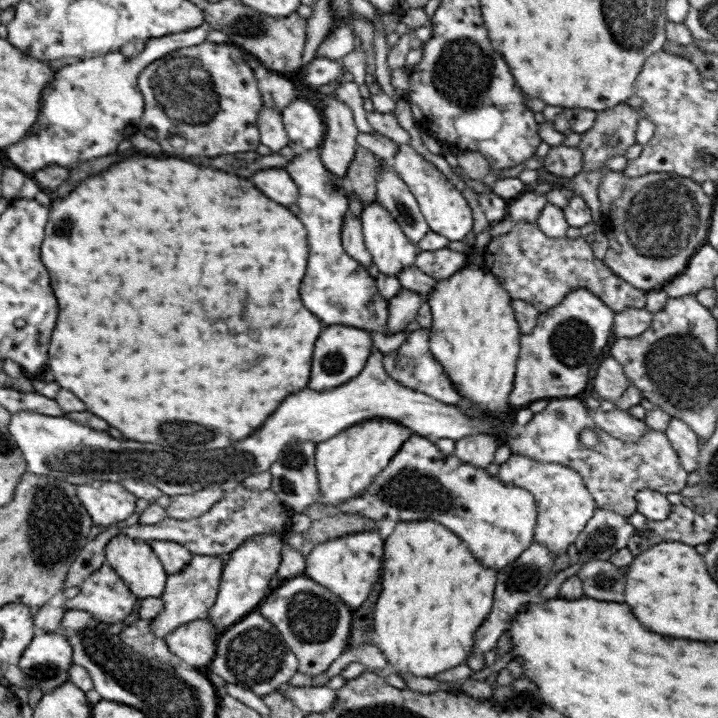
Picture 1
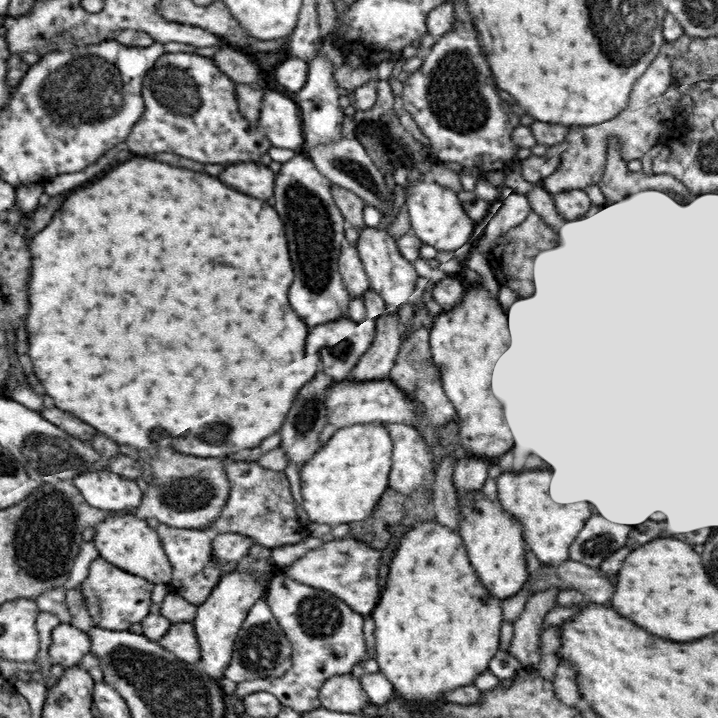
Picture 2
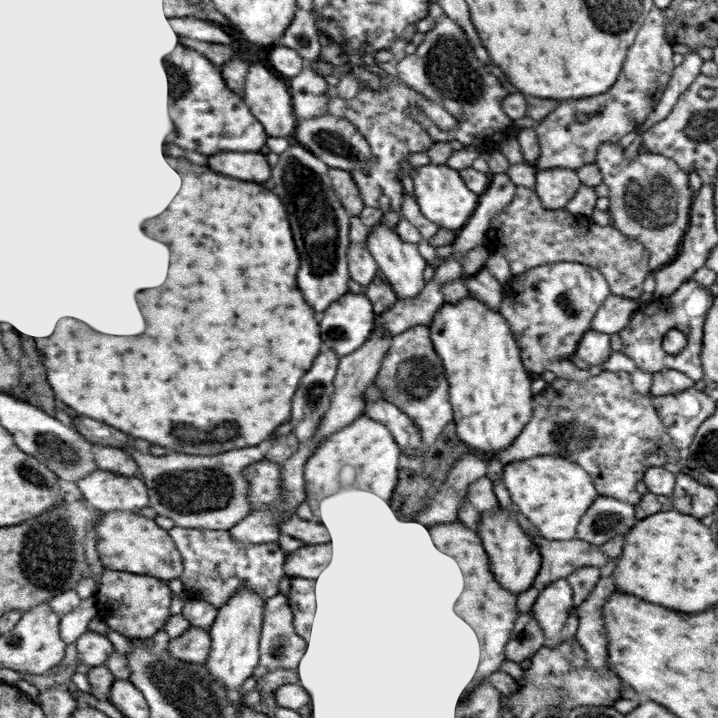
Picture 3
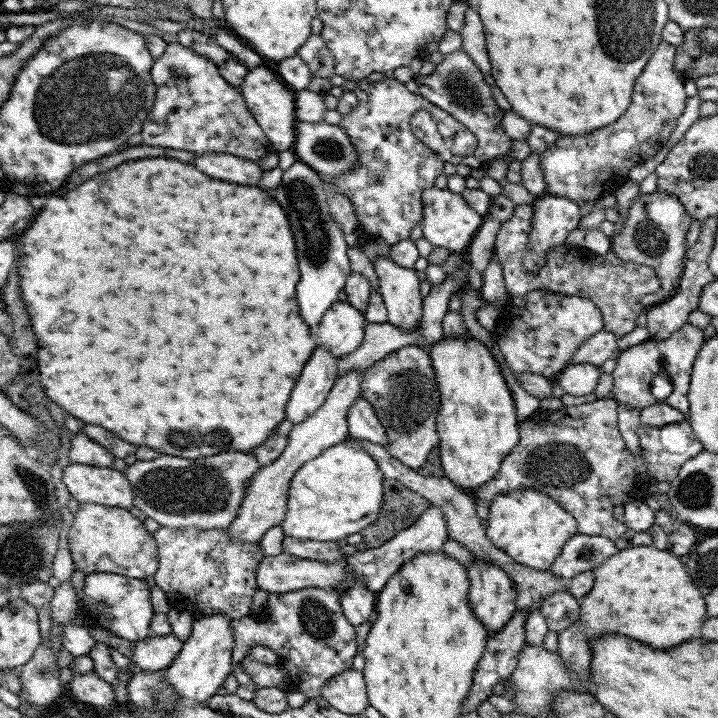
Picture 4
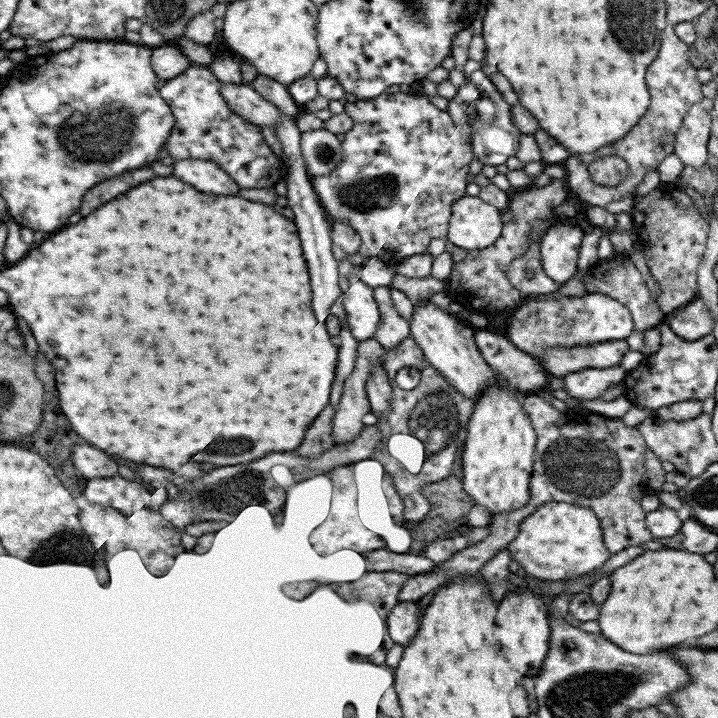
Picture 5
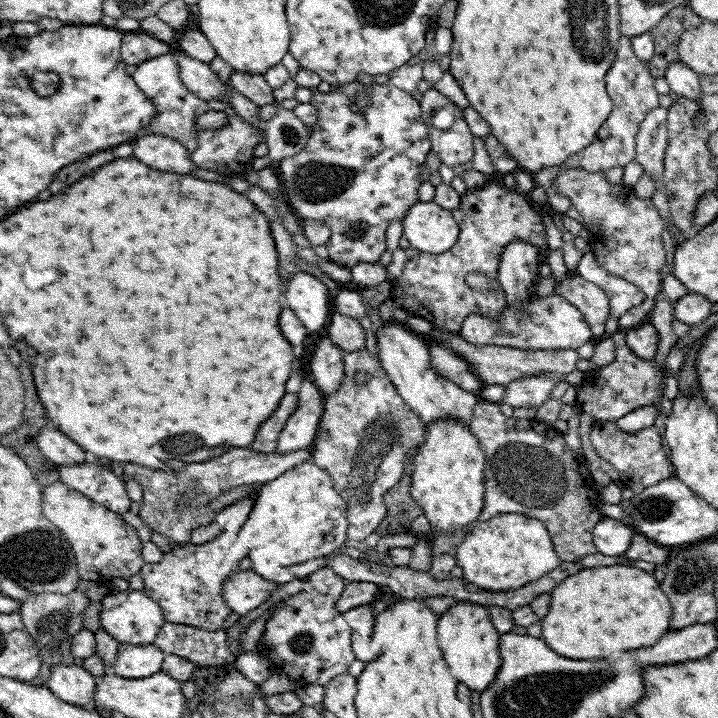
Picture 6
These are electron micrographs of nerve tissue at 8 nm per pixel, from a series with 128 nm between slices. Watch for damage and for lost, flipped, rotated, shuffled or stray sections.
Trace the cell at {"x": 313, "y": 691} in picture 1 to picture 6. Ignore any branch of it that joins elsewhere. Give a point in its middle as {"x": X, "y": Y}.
{"x": 339, "y": 694}

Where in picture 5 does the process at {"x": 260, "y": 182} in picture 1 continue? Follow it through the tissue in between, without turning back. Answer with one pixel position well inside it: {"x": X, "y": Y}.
{"x": 206, "y": 177}

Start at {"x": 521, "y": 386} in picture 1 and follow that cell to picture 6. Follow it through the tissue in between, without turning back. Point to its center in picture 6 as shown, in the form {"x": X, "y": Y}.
{"x": 550, "y": 322}

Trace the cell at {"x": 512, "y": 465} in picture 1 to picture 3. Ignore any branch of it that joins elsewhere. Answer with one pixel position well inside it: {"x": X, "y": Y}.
{"x": 552, "y": 492}

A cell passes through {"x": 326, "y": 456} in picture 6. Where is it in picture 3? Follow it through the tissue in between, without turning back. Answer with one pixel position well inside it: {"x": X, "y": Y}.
{"x": 412, "y": 377}

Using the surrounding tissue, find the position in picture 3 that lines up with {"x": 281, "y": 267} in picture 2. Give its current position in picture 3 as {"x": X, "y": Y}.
{"x": 289, "y": 253}

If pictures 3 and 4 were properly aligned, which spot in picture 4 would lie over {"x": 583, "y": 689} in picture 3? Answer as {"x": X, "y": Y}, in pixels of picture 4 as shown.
{"x": 555, "y": 716}

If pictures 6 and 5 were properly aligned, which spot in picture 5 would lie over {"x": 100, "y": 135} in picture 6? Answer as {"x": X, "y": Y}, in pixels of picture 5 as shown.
{"x": 130, "y": 153}

